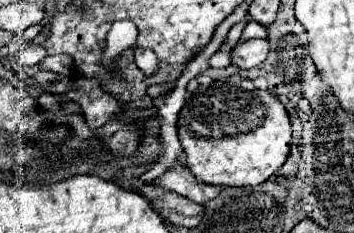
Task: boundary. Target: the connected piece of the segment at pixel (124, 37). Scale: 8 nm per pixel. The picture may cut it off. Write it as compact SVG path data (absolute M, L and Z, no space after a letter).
M117 21L109 35L107 35L107 47L105 47L105 55L103 55L103 65L105 67L111 67L113 59L135 45L135 39L137 39L137 27L135 23L131 21Z

